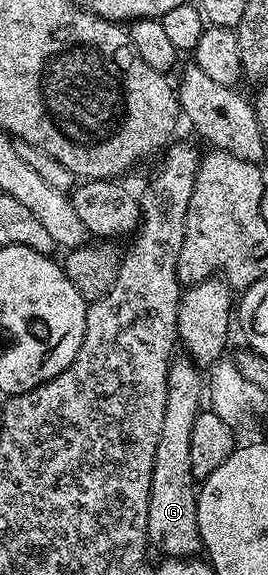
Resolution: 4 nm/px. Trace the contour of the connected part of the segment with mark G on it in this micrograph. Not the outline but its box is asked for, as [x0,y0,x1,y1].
[147,357,204,559]

